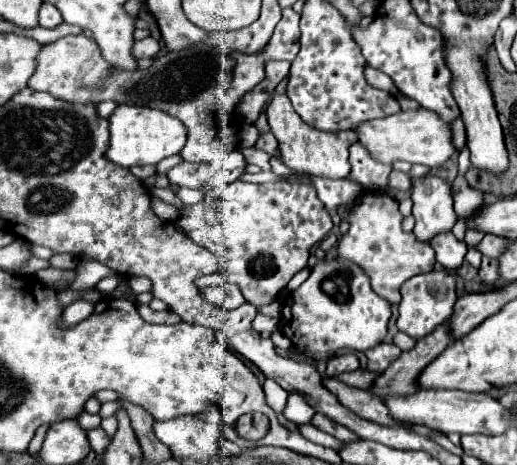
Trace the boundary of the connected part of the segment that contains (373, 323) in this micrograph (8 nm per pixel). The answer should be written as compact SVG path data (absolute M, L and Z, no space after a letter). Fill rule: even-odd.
M325 259L317 263L309 275L309 279L291 293L283 307L283 317L279 321L279 329L303 351L309 353L313 359L327 359L329 353L337 349L349 349L349 351L367 351L383 341L387 335L387 321L391 317L389 303L379 297L371 285L369 277L349 261L337 261L337 259Z

